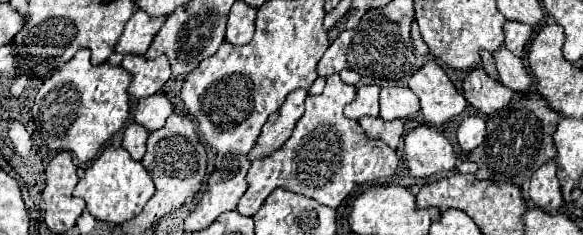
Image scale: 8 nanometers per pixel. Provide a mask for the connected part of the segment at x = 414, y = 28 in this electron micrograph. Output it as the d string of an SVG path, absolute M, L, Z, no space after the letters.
M413 20L413 24L411 24L411 38L413 38L413 42L415 42L415 54L417 54L417 56L427 56L427 54L429 54L429 48L427 48L427 44L423 42L423 38L421 38L421 34L419 34L417 20Z

